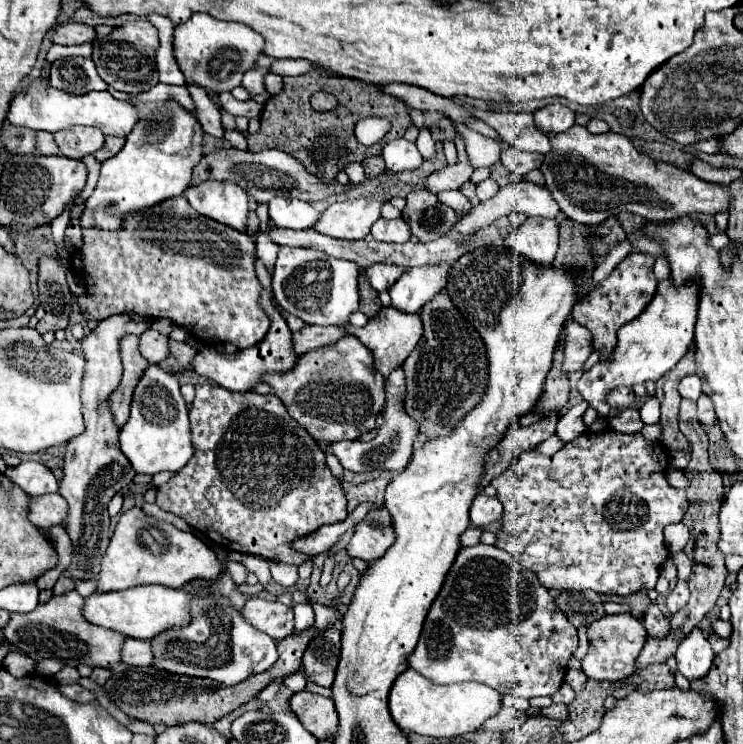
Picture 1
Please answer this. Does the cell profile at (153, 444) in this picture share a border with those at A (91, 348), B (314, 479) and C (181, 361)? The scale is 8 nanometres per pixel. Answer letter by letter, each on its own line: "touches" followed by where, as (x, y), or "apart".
A: touches (123, 452)
B: touches (191, 441)
C: touches (165, 370)

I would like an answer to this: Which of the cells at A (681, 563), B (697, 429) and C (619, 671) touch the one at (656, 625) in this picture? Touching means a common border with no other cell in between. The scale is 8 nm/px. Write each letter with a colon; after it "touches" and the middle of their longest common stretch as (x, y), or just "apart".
A: apart
B: touches (665, 634)
C: touches (645, 627)

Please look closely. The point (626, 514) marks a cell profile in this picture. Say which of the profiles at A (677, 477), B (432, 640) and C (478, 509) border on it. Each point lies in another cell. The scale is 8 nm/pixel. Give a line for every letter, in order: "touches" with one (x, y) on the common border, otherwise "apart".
A: touches (670, 483)
B: touches (522, 565)
C: touches (502, 506)

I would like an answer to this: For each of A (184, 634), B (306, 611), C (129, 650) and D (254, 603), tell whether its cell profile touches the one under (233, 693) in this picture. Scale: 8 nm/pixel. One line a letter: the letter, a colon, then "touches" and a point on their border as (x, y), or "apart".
A: touches (218, 681)
B: touches (304, 629)
C: touches (136, 665)
D: touches (285, 637)

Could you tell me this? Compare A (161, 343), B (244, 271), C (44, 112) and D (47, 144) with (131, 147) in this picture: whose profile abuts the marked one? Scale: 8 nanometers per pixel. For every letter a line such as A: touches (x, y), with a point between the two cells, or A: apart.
A: apart
B: touches (131, 212)
C: touches (133, 127)
D: apart

